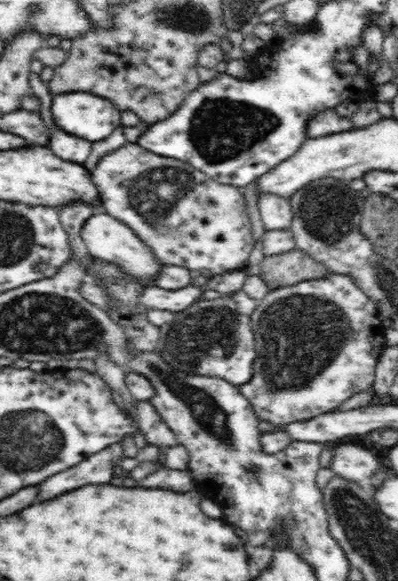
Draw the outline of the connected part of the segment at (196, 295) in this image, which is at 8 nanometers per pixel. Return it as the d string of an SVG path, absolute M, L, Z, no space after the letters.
M194 285L173 291L149 286L144 288L139 301L151 309L169 310L176 313L189 308L195 301L199 301L203 292L204 288Z

